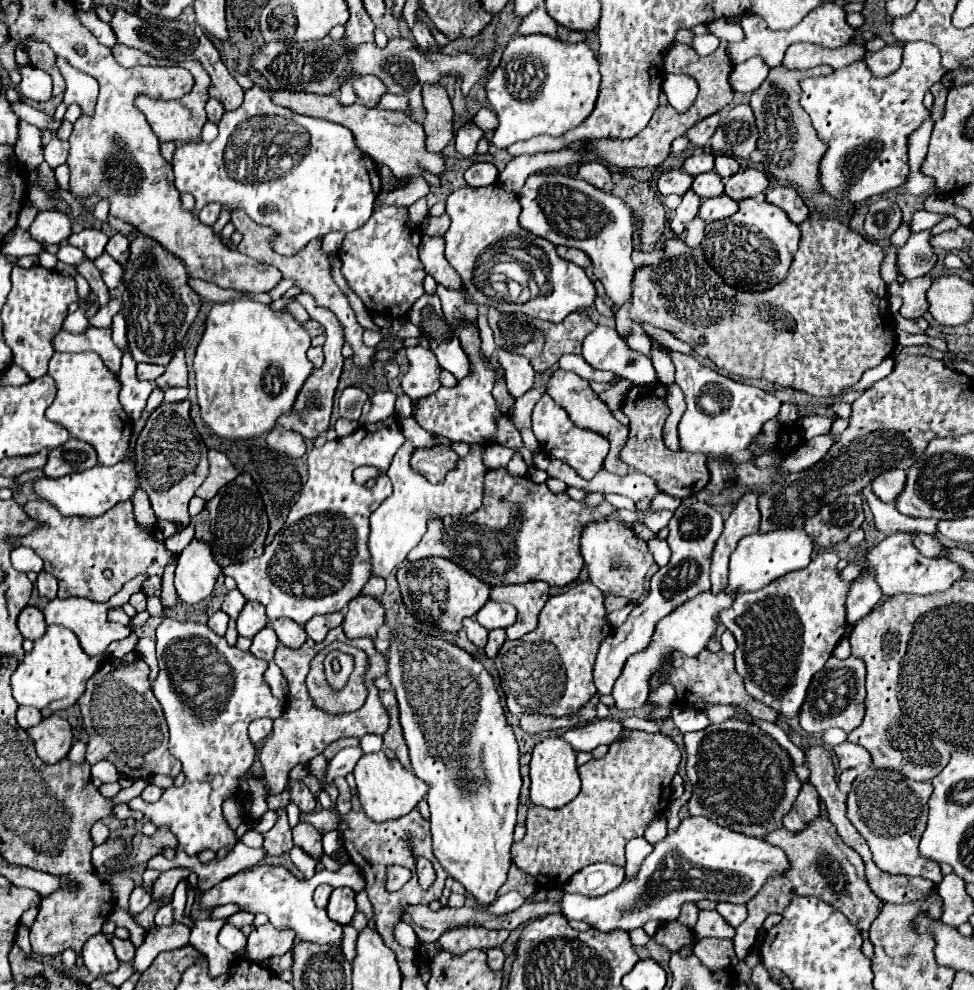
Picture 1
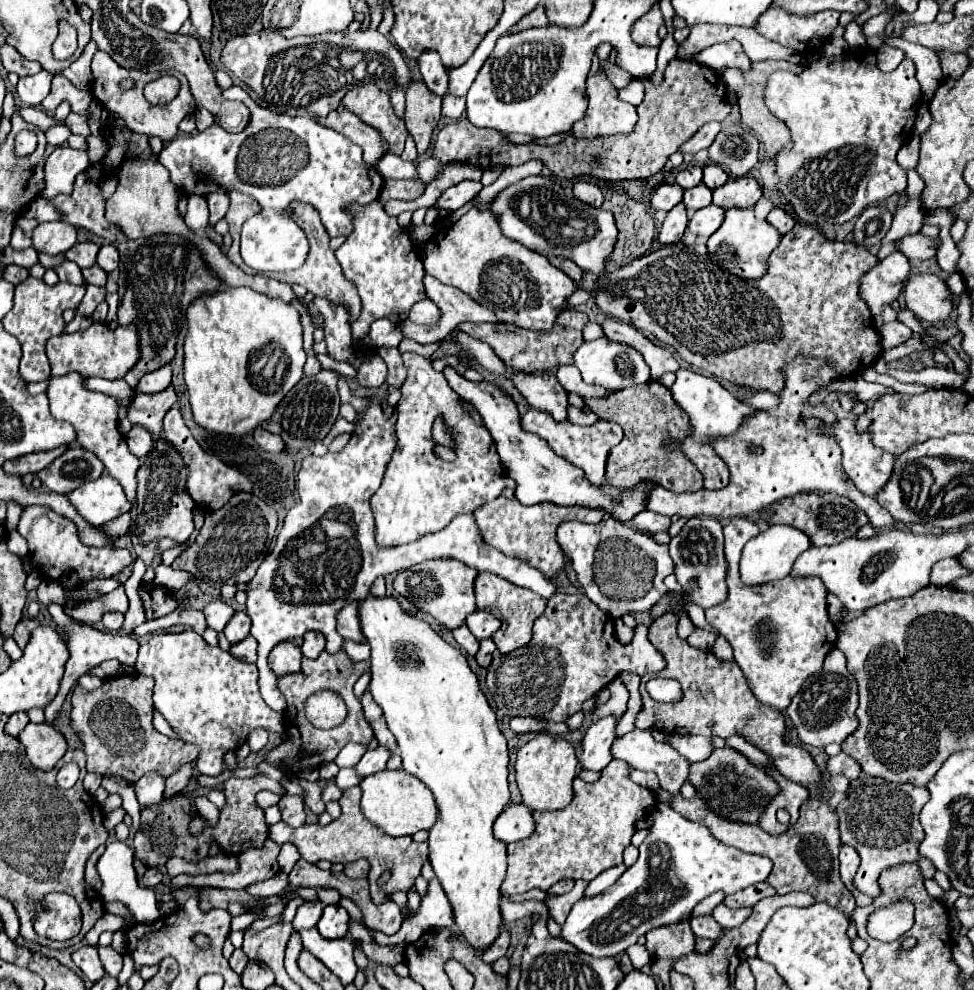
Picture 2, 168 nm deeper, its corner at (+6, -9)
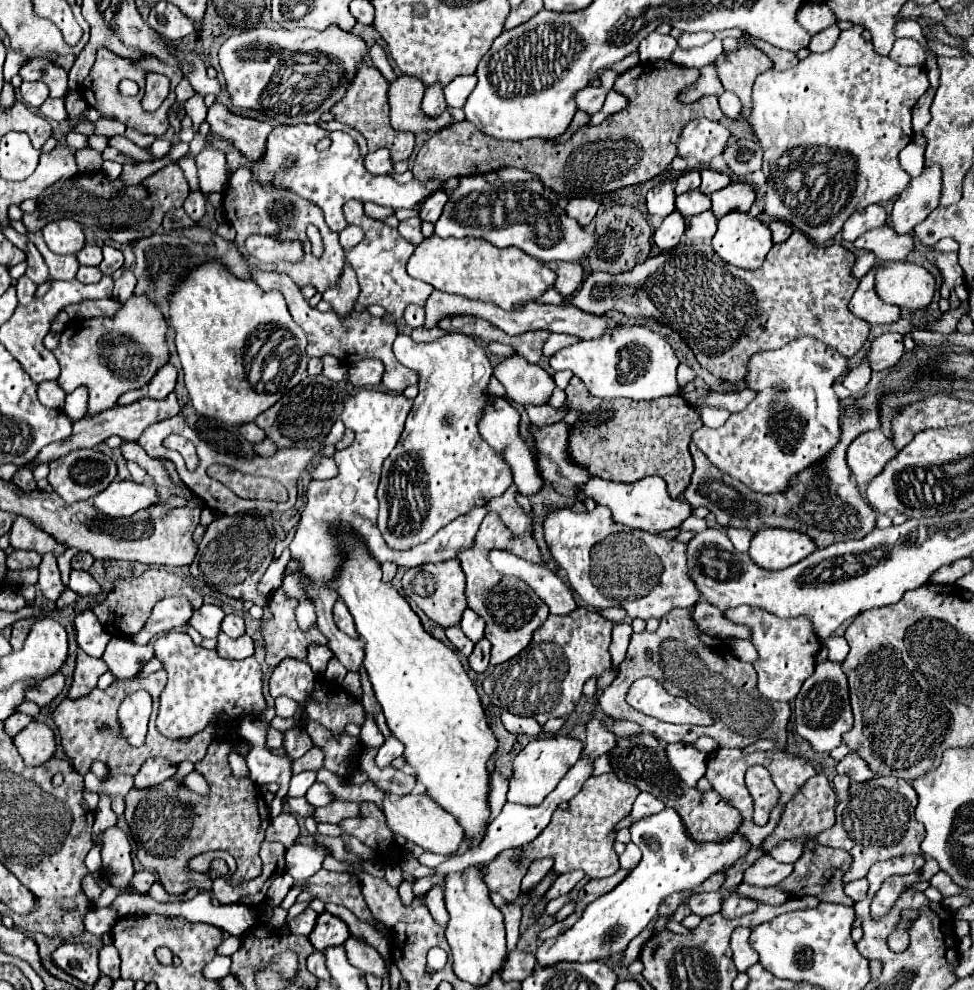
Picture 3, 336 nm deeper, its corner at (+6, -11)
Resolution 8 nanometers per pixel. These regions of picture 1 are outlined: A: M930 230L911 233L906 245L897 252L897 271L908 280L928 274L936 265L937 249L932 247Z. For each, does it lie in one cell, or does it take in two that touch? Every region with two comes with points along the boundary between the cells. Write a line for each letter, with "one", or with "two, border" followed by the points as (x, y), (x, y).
A: one

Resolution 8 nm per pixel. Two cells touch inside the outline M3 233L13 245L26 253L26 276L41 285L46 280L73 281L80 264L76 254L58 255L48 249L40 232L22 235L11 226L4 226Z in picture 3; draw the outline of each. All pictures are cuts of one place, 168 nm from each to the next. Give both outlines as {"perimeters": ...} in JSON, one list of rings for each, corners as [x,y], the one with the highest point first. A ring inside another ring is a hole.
{"perimeters":[[[[4,226],[3,233],[7,240],[10,240],[13,245],[16,245],[18,249],[26,253],[26,276],[34,283],[37,283],[37,285],[41,285],[41,283],[48,280],[49,270],[47,269],[46,262],[44,262],[44,257],[40,254],[36,245],[30,241],[29,236],[18,233],[11,226]]],[[[40,232],[29,233],[29,239],[44,257],[51,280],[73,281],[76,279],[81,266],[76,254],[58,255],[50,251]]]]}

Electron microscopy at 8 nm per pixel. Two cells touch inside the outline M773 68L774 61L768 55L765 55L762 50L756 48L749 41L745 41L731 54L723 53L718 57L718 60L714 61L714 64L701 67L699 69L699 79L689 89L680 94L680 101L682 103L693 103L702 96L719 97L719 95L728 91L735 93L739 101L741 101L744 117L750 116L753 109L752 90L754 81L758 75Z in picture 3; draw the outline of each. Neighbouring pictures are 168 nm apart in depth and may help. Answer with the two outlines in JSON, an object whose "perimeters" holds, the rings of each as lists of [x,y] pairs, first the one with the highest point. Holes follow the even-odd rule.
{"perimeters":[[[[745,41],[731,54],[723,53],[714,64],[725,91],[735,93],[741,101],[744,117],[750,116],[754,81],[758,75],[773,69],[774,61],[749,41]]],[[[715,64],[701,67],[699,71],[700,77],[697,79],[697,82],[680,94],[682,103],[693,103],[705,95],[719,97],[719,95],[725,92]]]]}

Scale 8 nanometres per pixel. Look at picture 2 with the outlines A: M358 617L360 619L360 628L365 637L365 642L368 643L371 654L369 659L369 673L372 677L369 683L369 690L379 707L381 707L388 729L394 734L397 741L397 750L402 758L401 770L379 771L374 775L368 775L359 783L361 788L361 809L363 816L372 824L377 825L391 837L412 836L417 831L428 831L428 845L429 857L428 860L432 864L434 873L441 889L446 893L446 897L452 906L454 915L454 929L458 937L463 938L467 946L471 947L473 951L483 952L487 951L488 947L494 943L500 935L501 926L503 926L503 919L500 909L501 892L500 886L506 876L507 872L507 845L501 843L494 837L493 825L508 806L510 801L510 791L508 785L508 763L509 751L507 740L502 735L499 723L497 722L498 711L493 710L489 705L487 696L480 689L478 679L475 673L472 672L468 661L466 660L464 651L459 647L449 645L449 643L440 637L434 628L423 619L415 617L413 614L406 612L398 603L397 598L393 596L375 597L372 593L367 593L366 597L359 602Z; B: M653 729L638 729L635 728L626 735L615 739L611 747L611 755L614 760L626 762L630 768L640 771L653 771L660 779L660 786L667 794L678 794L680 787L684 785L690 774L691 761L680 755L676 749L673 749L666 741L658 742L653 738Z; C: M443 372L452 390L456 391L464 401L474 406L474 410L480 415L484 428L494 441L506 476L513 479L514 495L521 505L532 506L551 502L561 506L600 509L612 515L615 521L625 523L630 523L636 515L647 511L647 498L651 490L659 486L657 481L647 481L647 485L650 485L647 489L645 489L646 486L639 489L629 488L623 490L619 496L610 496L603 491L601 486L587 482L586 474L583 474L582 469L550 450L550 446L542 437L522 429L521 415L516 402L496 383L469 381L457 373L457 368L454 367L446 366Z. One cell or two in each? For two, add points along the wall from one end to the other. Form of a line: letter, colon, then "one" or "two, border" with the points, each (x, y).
A: two, border (401, 769), (417, 778), (433, 795), (438, 809), (438, 819), (429, 831)
B: one
C: one

